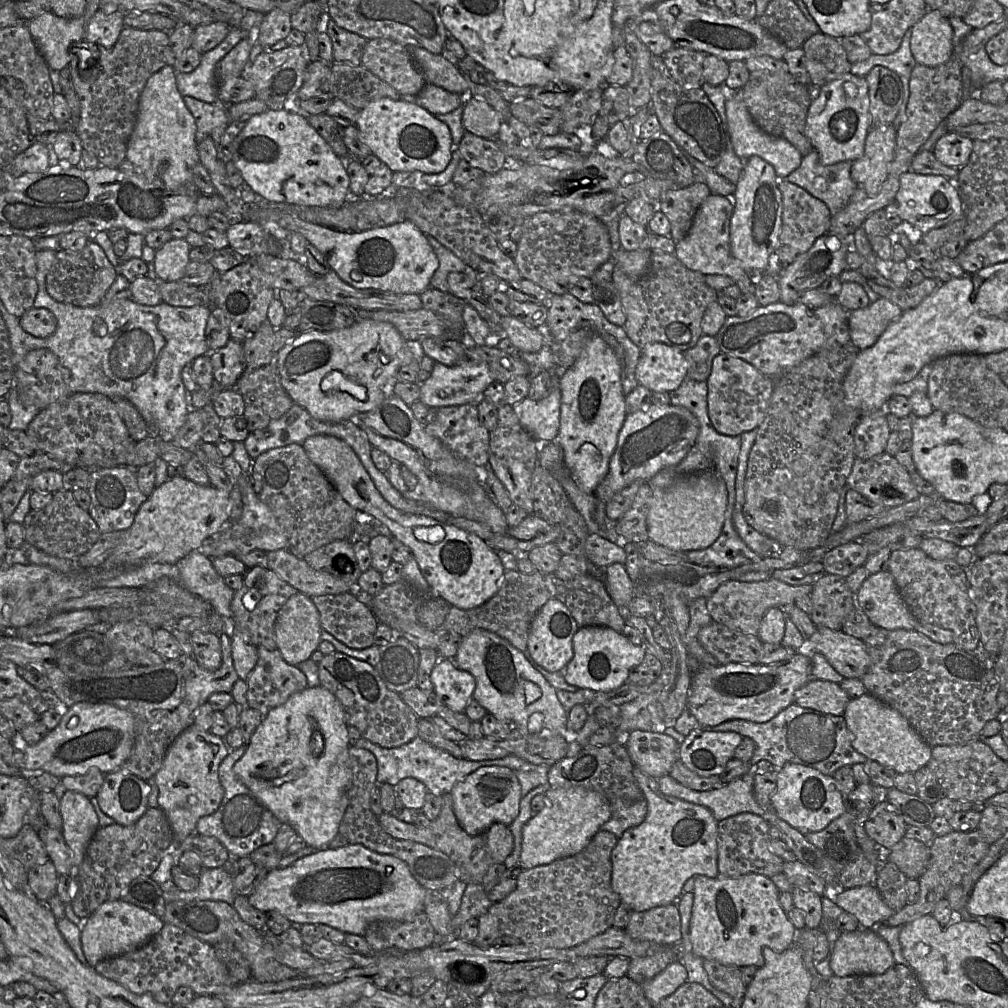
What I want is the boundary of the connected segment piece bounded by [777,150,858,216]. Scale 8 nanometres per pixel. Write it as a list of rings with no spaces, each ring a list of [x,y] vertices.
[[[813,150],[807,156],[802,156],[796,170],[783,179],[777,176],[777,180],[786,180],[803,188],[822,201],[833,216],[848,204],[858,188],[850,176],[851,166],[852,161],[822,165],[819,153]]]

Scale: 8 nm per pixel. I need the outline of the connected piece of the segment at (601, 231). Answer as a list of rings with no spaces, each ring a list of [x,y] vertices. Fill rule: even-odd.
[[[576,210],[538,212],[522,220],[522,235],[516,243],[517,251],[513,258],[521,276],[552,294],[568,293],[567,286],[579,277],[590,278],[595,271],[612,258],[608,230],[597,218]]]

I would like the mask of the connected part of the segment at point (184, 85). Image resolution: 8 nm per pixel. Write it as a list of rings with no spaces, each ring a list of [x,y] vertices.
[[[231,28],[226,38],[217,47],[202,54],[200,64],[194,71],[190,73],[175,71],[180,94],[183,97],[190,96],[207,103],[220,103],[217,66],[224,56],[240,41],[248,38],[250,33],[249,30]]]

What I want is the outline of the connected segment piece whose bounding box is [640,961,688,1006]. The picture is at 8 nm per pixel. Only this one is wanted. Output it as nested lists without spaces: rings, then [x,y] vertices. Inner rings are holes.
[[[675,961],[669,964],[662,972],[640,985],[646,999],[656,1006],[686,983],[687,975],[684,965]]]

